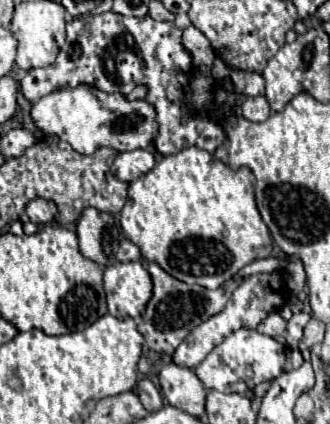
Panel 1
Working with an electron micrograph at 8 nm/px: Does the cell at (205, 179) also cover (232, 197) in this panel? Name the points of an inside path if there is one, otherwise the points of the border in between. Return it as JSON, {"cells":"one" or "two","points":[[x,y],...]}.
{"cells":"one","points":[[220,191]]}

